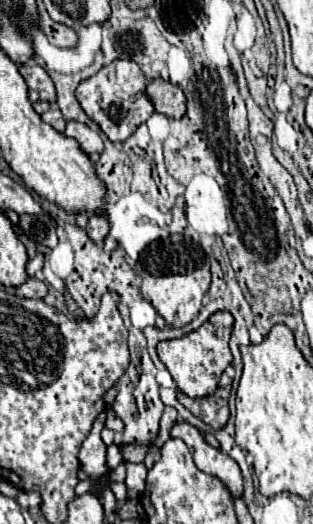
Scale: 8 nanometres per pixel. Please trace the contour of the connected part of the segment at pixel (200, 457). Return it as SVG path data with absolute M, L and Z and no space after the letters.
M177 422L171 428L171 438L181 438L189 446L197 468L205 474L219 478L233 498L243 496L243 478L237 462L233 462L233 458L229 458L221 450L209 446L195 426L191 426L189 422Z

